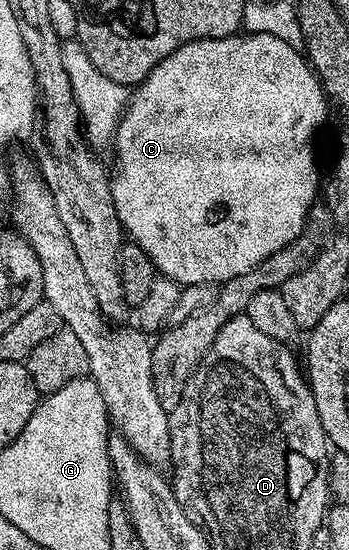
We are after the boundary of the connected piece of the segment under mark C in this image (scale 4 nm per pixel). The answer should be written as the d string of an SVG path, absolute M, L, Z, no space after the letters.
M236 32L228 38L202 38L193 40L177 52L165 56L157 68L147 75L144 82L134 87L123 118L115 130L113 151L115 150L115 171L109 174L111 195L117 216L121 220L126 237L139 245L153 260L156 271L164 278L171 278L180 286L193 284L222 284L257 268L273 252L281 252L303 233L307 219L321 190L321 170L315 163L315 130L323 126L329 111L329 99L319 85L318 77L311 69L306 57L296 47L277 40L268 34L248 34Z

